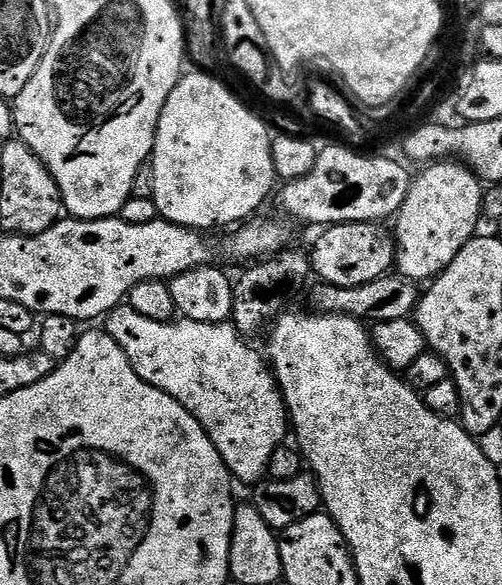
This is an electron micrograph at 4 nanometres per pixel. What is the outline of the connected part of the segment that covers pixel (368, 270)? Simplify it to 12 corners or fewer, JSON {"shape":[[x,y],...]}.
{"shape":[[382,223],[332,224],[309,257],[322,283],[365,286],[395,268]]}

